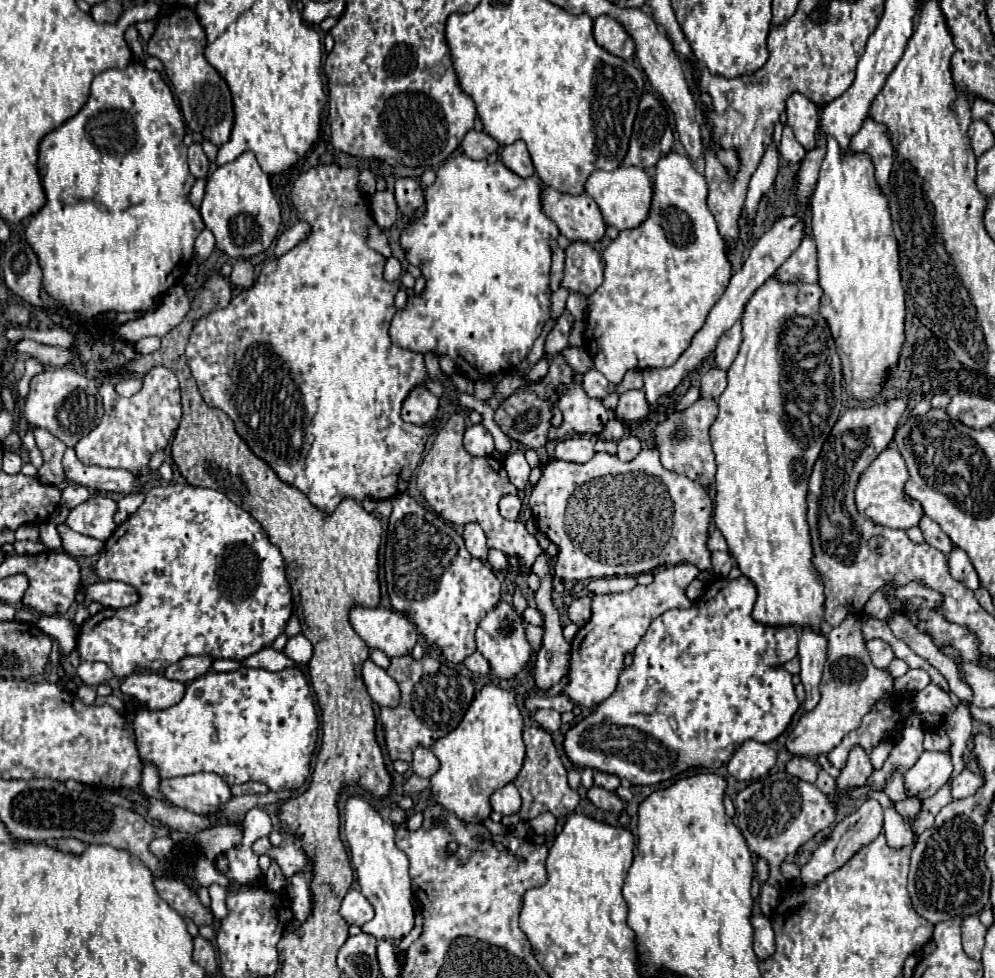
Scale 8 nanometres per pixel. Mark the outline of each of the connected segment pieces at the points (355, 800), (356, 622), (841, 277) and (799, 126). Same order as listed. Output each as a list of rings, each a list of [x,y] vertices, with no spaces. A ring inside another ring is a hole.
[[[352,796],[346,802],[344,832],[360,892],[376,912],[376,916],[362,926],[362,932],[372,934],[376,940],[402,940],[414,928],[414,908],[410,904],[412,890],[408,876],[408,858],[394,844],[394,826],[384,822],[362,796]]]
[[[352,608],[350,622],[356,634],[370,646],[382,650],[388,658],[412,654],[418,632],[400,612],[378,608]]]
[[[828,138],[828,150],[820,166],[816,190],[812,194],[812,236],[818,250],[818,284],[822,288],[820,314],[830,326],[836,350],[842,362],[846,392],[858,402],[880,396],[888,372],[896,366],[904,344],[904,288],[898,266],[898,242],[892,232],[888,200],[874,180],[874,166],[866,154],[842,154],[834,138]]]
[[[792,94],[786,100],[786,124],[794,130],[796,140],[806,148],[812,150],[816,146],[816,130],[818,130],[818,106],[802,96]]]

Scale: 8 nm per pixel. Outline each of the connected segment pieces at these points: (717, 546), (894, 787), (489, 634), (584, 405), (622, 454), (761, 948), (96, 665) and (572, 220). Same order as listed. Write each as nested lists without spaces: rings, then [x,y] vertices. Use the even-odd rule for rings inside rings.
[[[716,530],[714,534],[710,534],[710,538],[708,538],[708,550],[710,552],[714,552],[714,550],[726,550],[728,546],[726,546],[726,540],[724,540],[724,536],[722,536],[722,532],[720,530]]]
[[[894,772],[892,778],[888,780],[884,792],[890,796],[892,802],[900,802],[906,798],[906,790],[904,790],[904,780],[902,780],[902,774],[900,772]]]
[[[500,600],[486,616],[484,620],[478,624],[478,630],[476,630],[476,644],[478,644],[478,652],[490,662],[492,666],[492,672],[506,680],[506,678],[514,678],[516,672],[524,670],[524,666],[528,664],[530,660],[530,654],[532,654],[532,646],[528,644],[526,640],[526,632],[524,632],[524,622],[522,618],[514,612],[514,608]]]
[[[572,382],[568,392],[558,402],[564,422],[560,428],[550,428],[550,440],[564,440],[572,436],[596,436],[610,418],[616,418],[614,412],[606,410],[602,400],[590,398],[582,384]]]
[[[628,436],[628,438],[618,440],[618,458],[620,460],[632,460],[638,456],[640,450],[642,450],[640,440],[636,436]]]
[[[760,914],[760,916],[752,916],[750,924],[754,928],[754,952],[760,960],[768,958],[774,954],[774,930],[772,930],[772,922]]]
[[[82,662],[76,672],[80,680],[88,686],[98,686],[112,678],[112,670],[104,662]]]
[[[544,186],[544,196],[540,196],[540,202],[542,202],[542,208],[544,208],[544,214],[556,222],[556,226],[560,228],[560,232],[568,238],[568,240],[582,240],[582,242],[598,242],[602,236],[604,236],[604,230],[606,230],[606,224],[602,220],[602,214],[596,206],[596,202],[586,194],[562,194],[562,192],[556,192],[554,188],[550,186]]]

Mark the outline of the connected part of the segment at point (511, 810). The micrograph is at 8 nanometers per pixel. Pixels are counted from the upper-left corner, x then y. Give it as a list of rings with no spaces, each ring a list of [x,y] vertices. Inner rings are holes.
[[[506,784],[504,788],[498,788],[492,798],[490,798],[490,804],[494,808],[494,812],[502,814],[502,816],[508,816],[508,814],[516,814],[522,806],[522,800],[520,800],[520,792],[516,790],[514,784]]]

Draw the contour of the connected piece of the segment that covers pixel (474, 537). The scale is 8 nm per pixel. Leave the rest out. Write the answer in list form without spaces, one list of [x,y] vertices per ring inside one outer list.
[[[466,524],[462,538],[464,538],[464,544],[466,544],[468,552],[470,552],[476,560],[486,562],[486,558],[488,558],[488,546],[486,546],[484,530],[482,530],[478,524]]]

